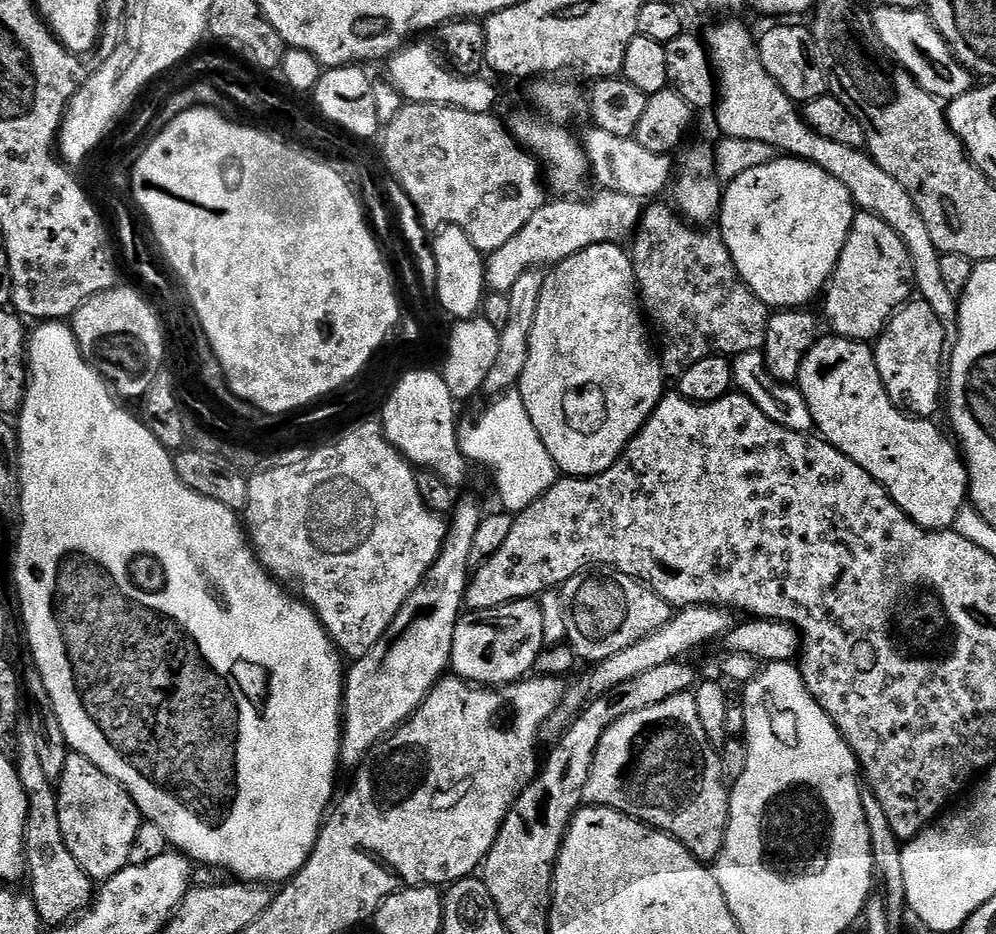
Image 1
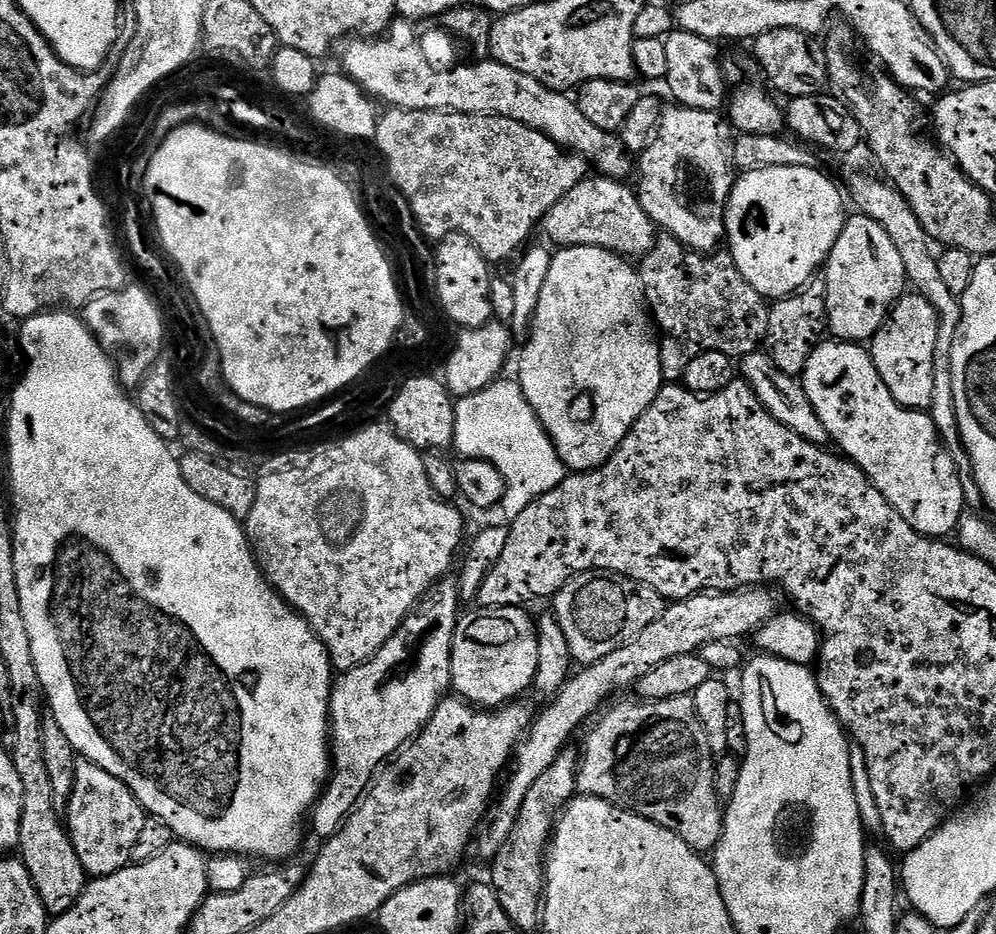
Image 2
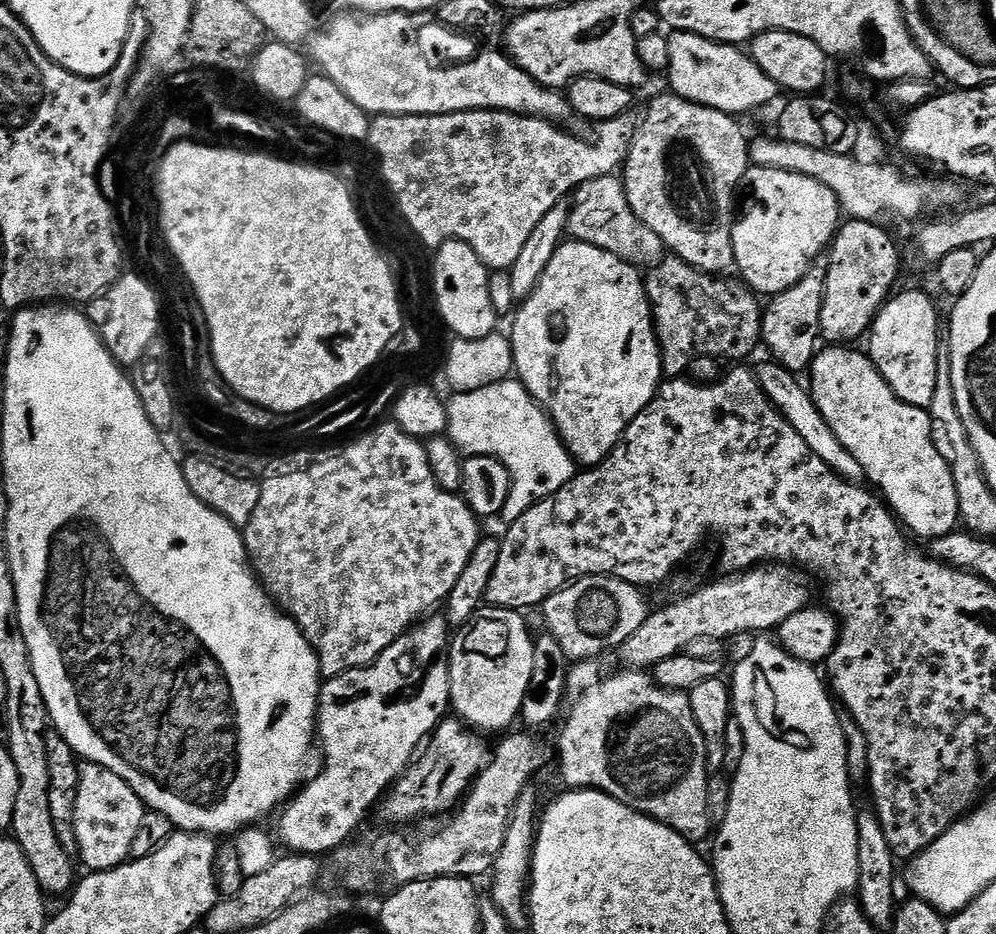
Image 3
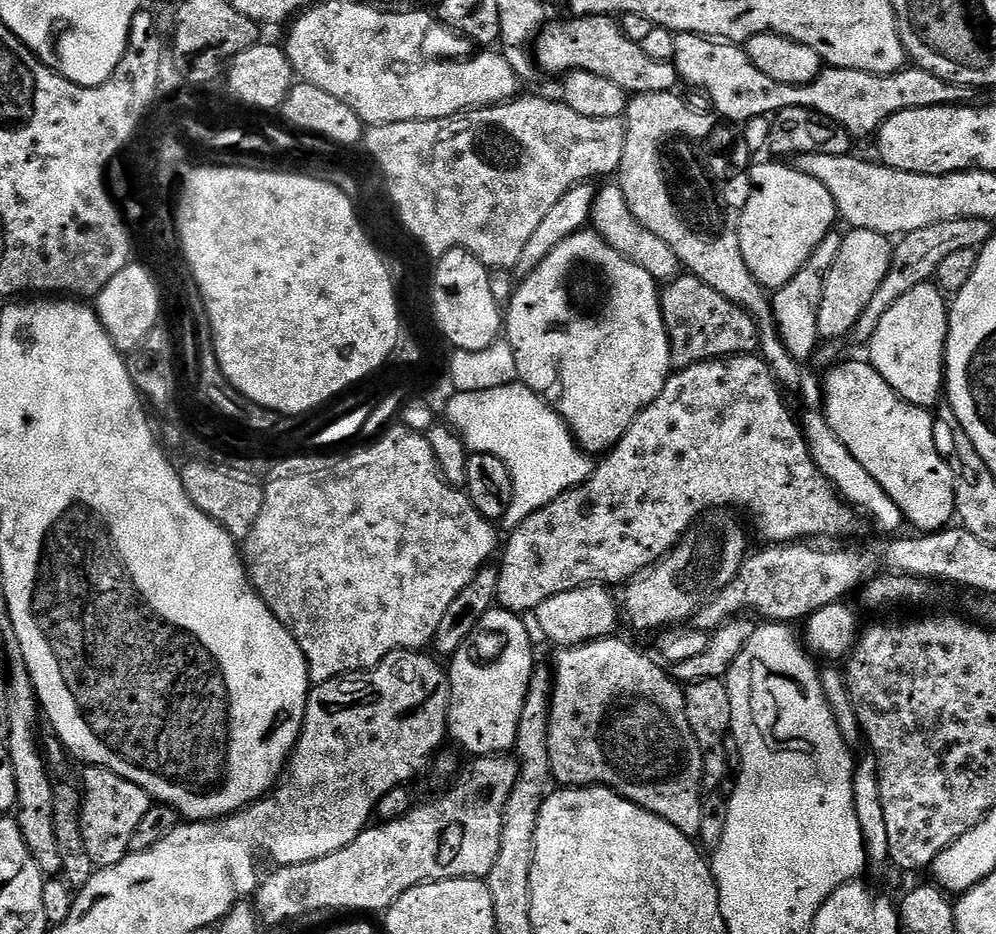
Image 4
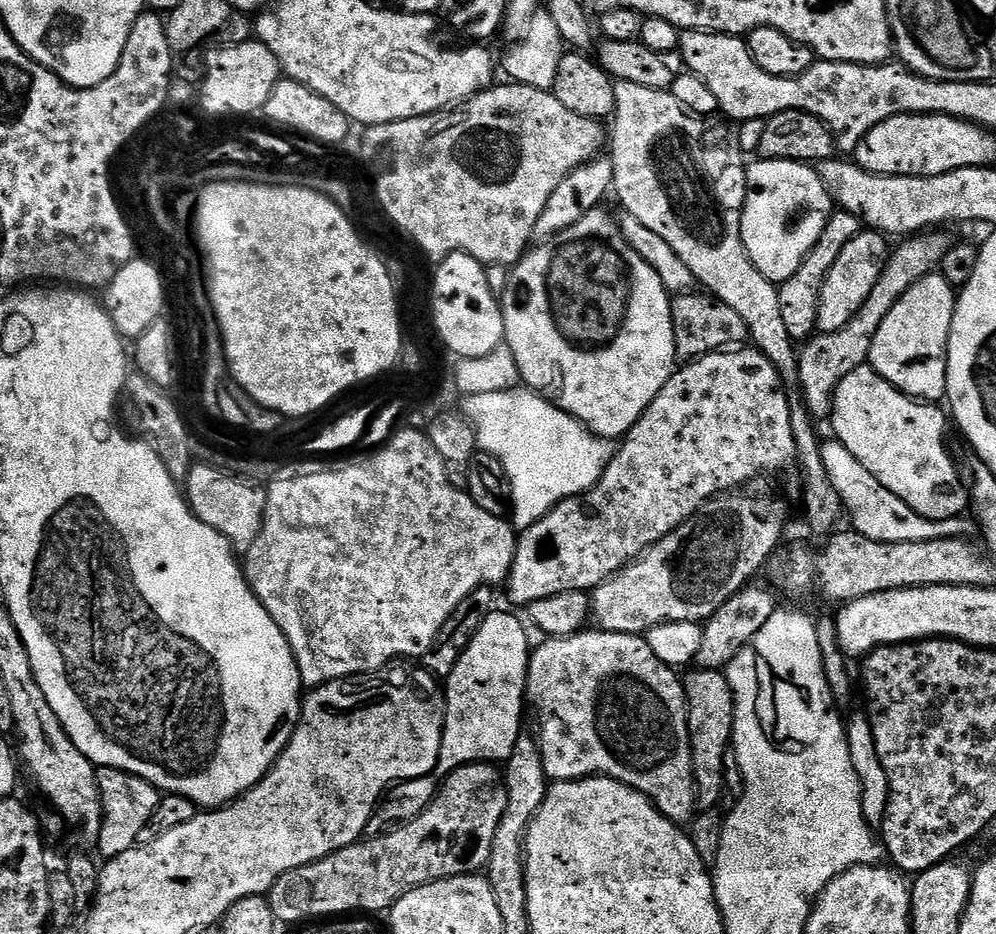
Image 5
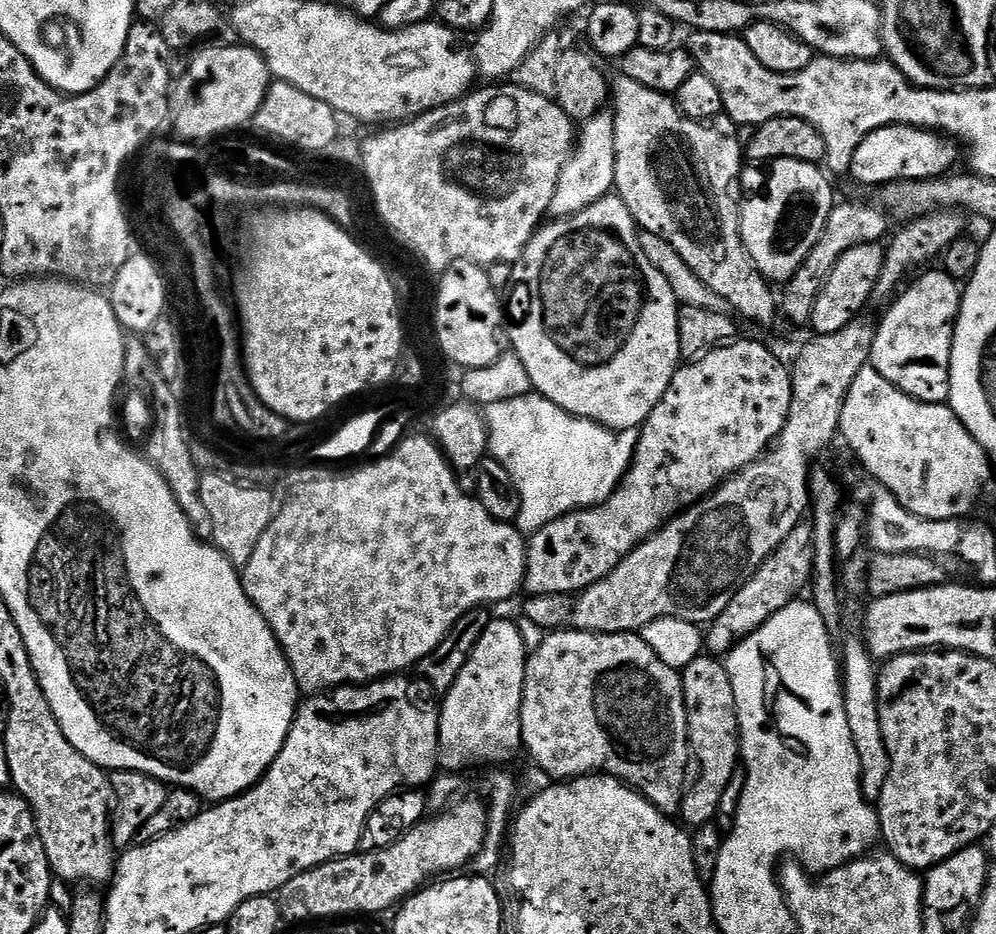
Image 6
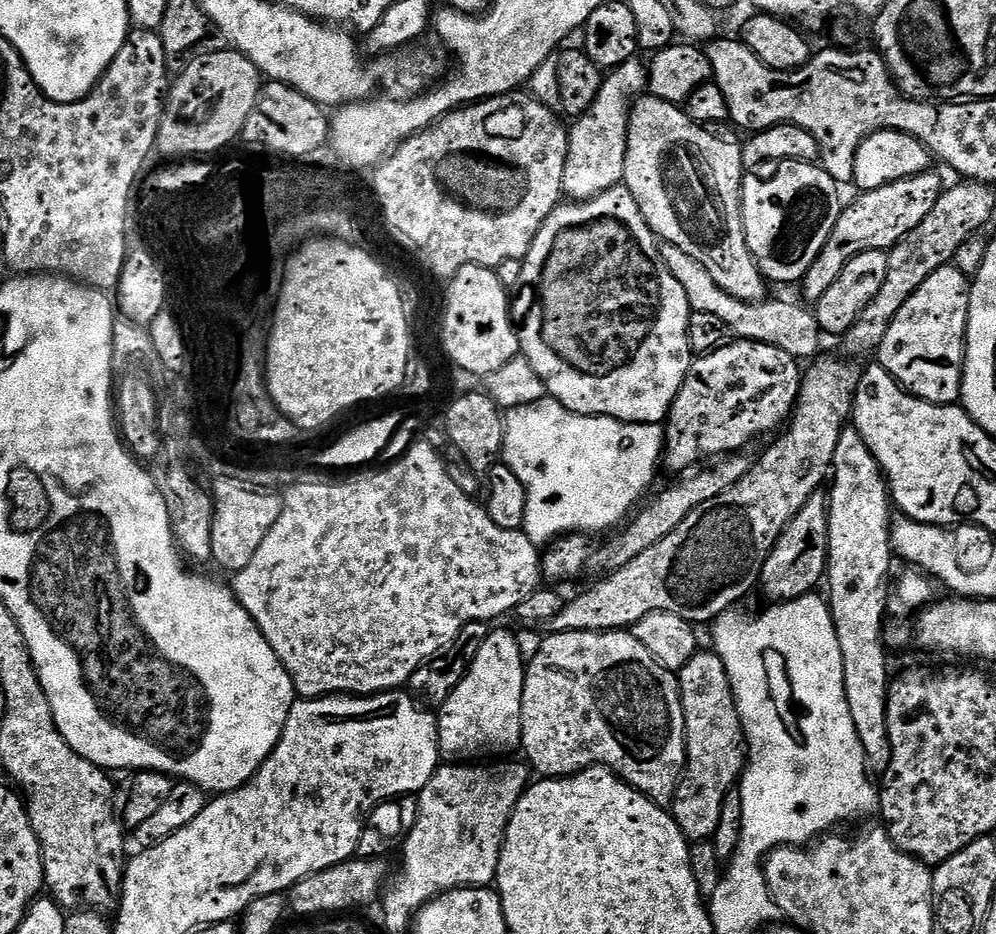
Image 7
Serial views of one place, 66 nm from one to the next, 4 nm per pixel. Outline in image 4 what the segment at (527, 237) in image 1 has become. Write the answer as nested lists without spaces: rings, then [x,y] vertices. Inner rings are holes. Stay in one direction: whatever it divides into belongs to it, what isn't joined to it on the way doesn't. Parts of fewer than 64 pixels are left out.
[[[608,183],[612,184],[606,185],[604,189],[601,187],[596,193],[596,201],[592,207],[590,219],[591,227],[599,232],[600,237],[611,248],[618,250],[618,254],[622,254],[630,262],[642,266],[642,270],[646,270],[646,274],[653,276],[656,281],[675,280],[677,276],[681,275],[682,265],[674,254],[674,250],[670,250],[670,246],[666,246],[666,242],[662,242],[662,238],[658,238],[658,234],[646,230],[646,226],[642,226],[642,222],[638,222],[638,218],[634,218],[619,183]]]

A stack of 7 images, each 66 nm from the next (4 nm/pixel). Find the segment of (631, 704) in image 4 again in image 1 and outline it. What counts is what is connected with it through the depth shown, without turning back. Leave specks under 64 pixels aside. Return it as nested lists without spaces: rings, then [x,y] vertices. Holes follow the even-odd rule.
[[[683,692],[674,698],[666,698],[666,702],[658,702],[658,706],[646,706],[642,710],[634,710],[634,714],[626,714],[626,718],[618,718],[618,722],[614,722],[614,726],[610,726],[610,730],[606,730],[606,734],[602,734],[602,742],[598,742],[598,750],[594,754],[594,764],[590,766],[590,778],[586,782],[584,791],[584,804],[597,808],[612,808],[624,816],[629,816],[632,820],[639,820],[640,823],[648,825],[657,832],[667,832],[682,846],[686,846],[686,850],[691,856],[701,862],[712,862],[720,855],[726,838],[729,795],[729,785],[723,782],[720,752],[706,738],[706,730],[702,730],[695,695],[692,692]]]

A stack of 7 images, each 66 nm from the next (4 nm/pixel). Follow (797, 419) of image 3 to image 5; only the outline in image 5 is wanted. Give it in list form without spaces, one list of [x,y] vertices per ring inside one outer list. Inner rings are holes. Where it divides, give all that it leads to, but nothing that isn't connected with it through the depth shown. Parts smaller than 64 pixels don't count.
[[[828,438],[821,443],[820,453],[826,466],[826,474],[830,474],[830,482],[834,482],[834,490],[838,490],[843,511],[852,519],[851,531],[862,534],[874,542],[930,542],[942,538],[972,538],[978,529],[975,520],[951,516],[945,520],[931,520],[906,506],[898,494],[890,494],[846,446],[835,438]]]

